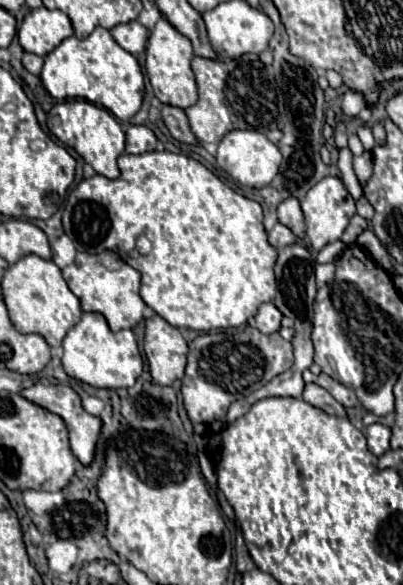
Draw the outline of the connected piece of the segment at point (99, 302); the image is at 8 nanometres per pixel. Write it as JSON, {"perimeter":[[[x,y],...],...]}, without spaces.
{"perimeter":[[[105,251],[99,255],[77,253],[75,261],[63,269],[63,277],[69,289],[81,299],[83,311],[101,313],[107,319],[111,331],[133,329],[143,319],[145,301],[139,295],[141,275],[131,265],[127,265],[115,251]]]}

